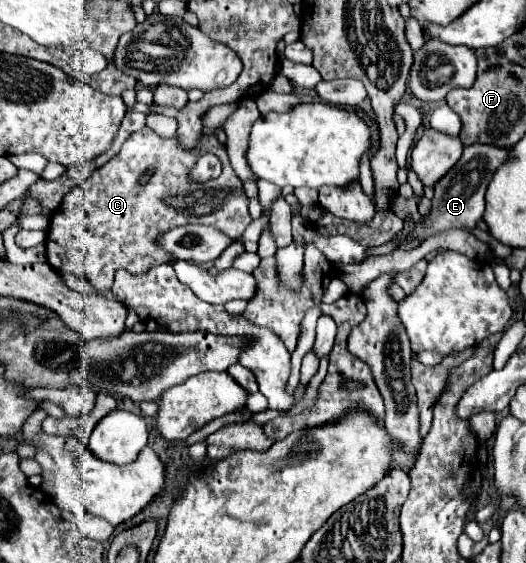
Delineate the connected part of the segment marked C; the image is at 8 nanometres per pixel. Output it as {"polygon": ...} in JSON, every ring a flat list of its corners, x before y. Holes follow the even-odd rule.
{"polygon":[[143,128,135,134,129,136,129,140,123,144,121,152,109,160,105,166,95,168,85,182,75,186,69,194,63,196,63,202,59,210,51,216,45,248,47,248,47,262,57,270,57,272,71,272,75,276,85,276,97,290,107,292,109,286,113,284,113,274,123,268,131,274,141,274,143,270,149,270,151,266,157,264,171,264,173,258,171,254,163,252,161,246,157,246,157,236,175,228,175,226,187,226,187,224,207,224,213,226,233,240,241,240,245,228,253,222,249,214,249,198,243,192,243,182,239,176,233,172,225,148,219,144,215,136,205,134,203,142,191,150,187,150,177,138,161,138,157,136,151,128],[205,152,215,152,219,154,219,160,223,162,223,172,217,180,207,180,207,182,193,182,188,175,194,166,199,154],[145,170,153,170,151,176,143,186,141,176]]}

